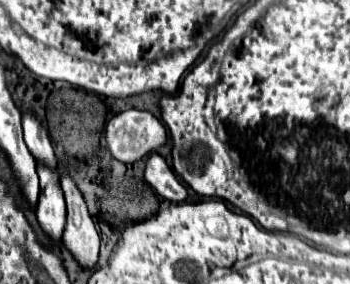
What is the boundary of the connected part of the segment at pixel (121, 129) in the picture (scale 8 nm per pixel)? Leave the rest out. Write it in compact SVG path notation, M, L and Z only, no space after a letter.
M129 109L115 115L105 129L107 147L115 159L135 163L167 143L163 123L149 111Z

